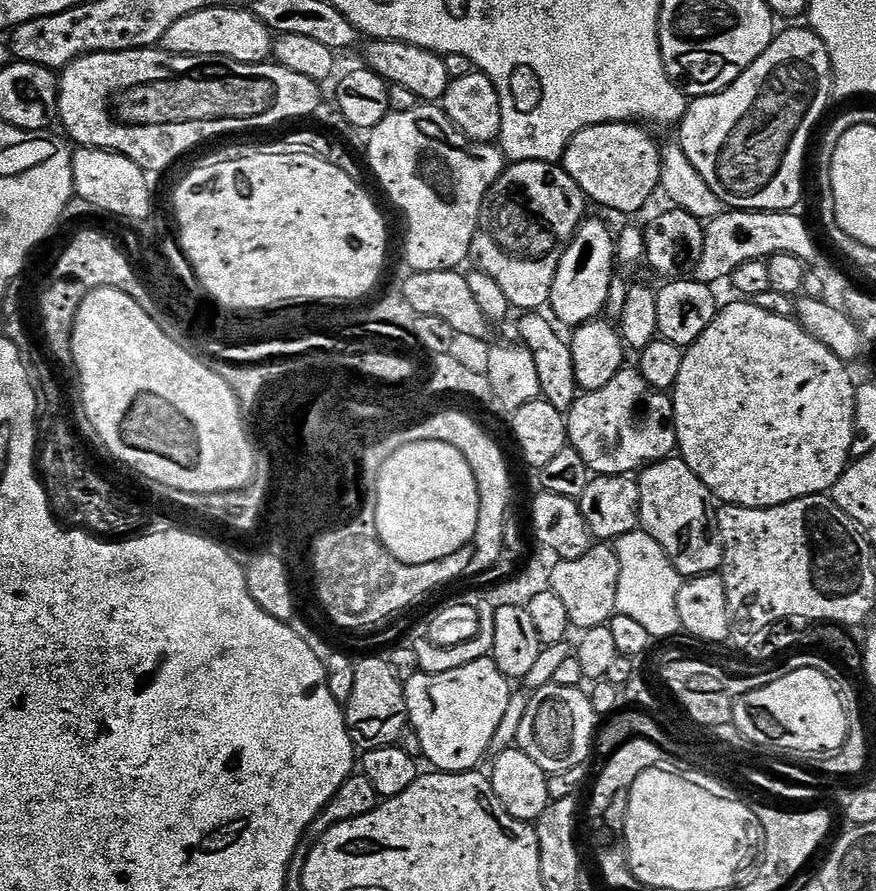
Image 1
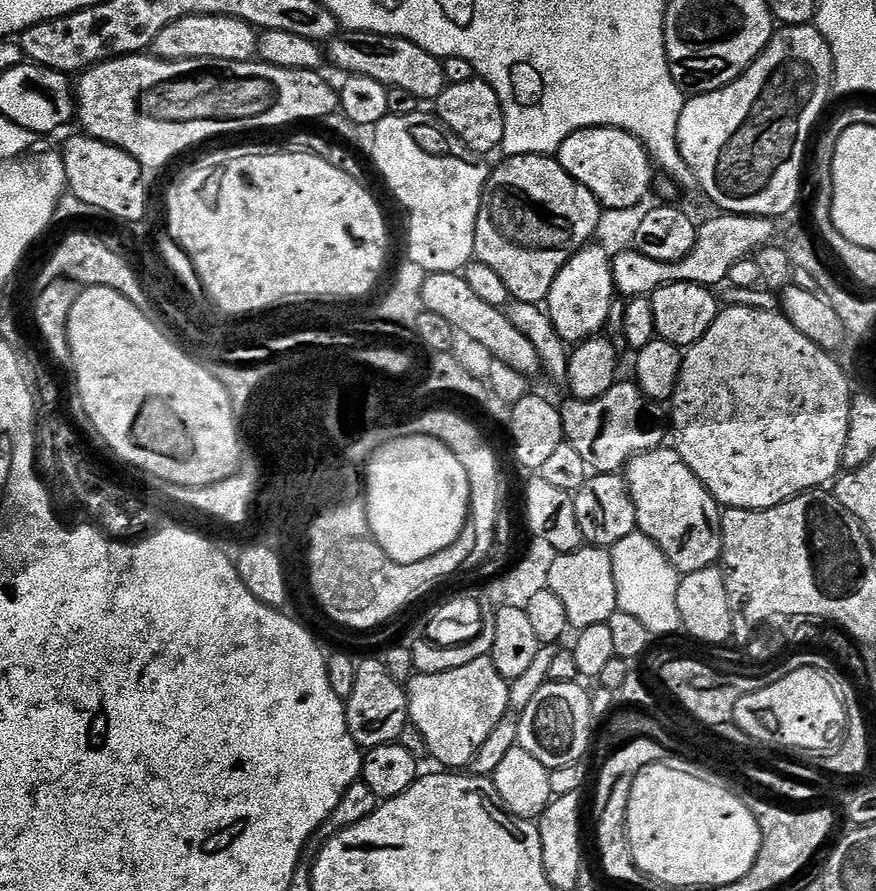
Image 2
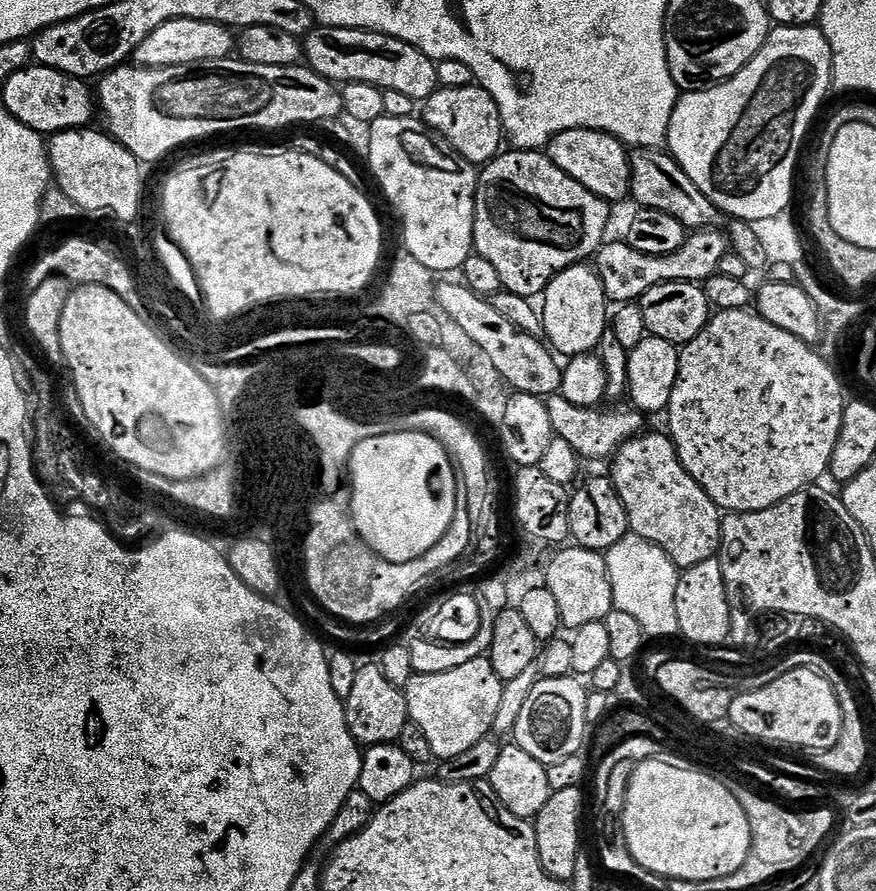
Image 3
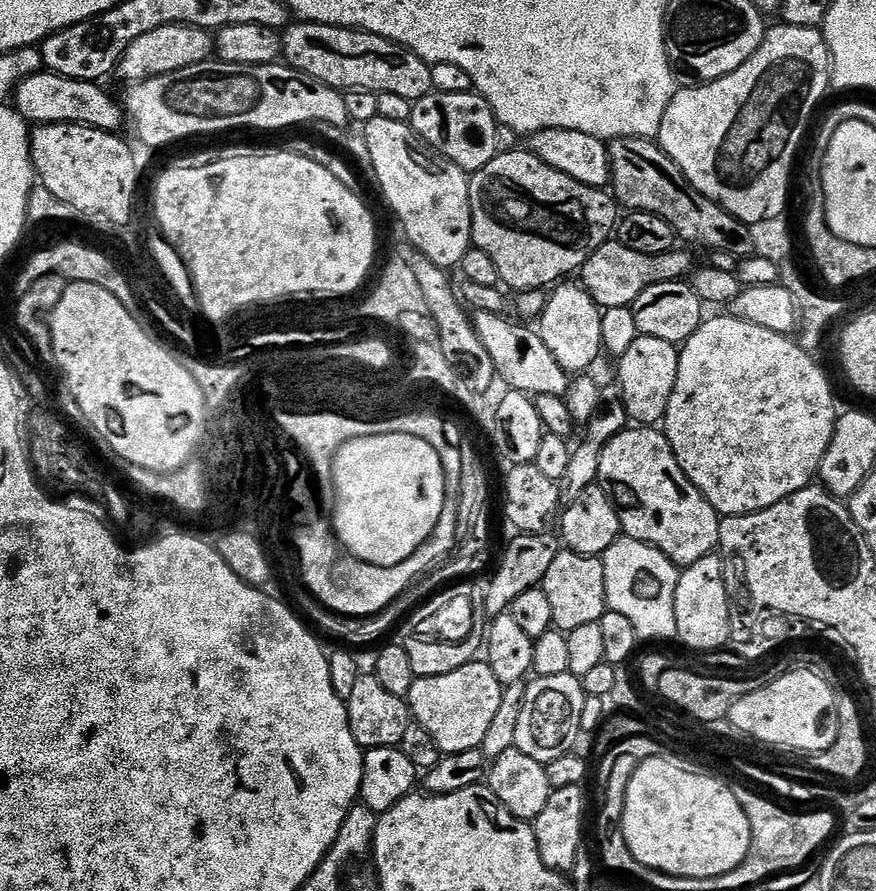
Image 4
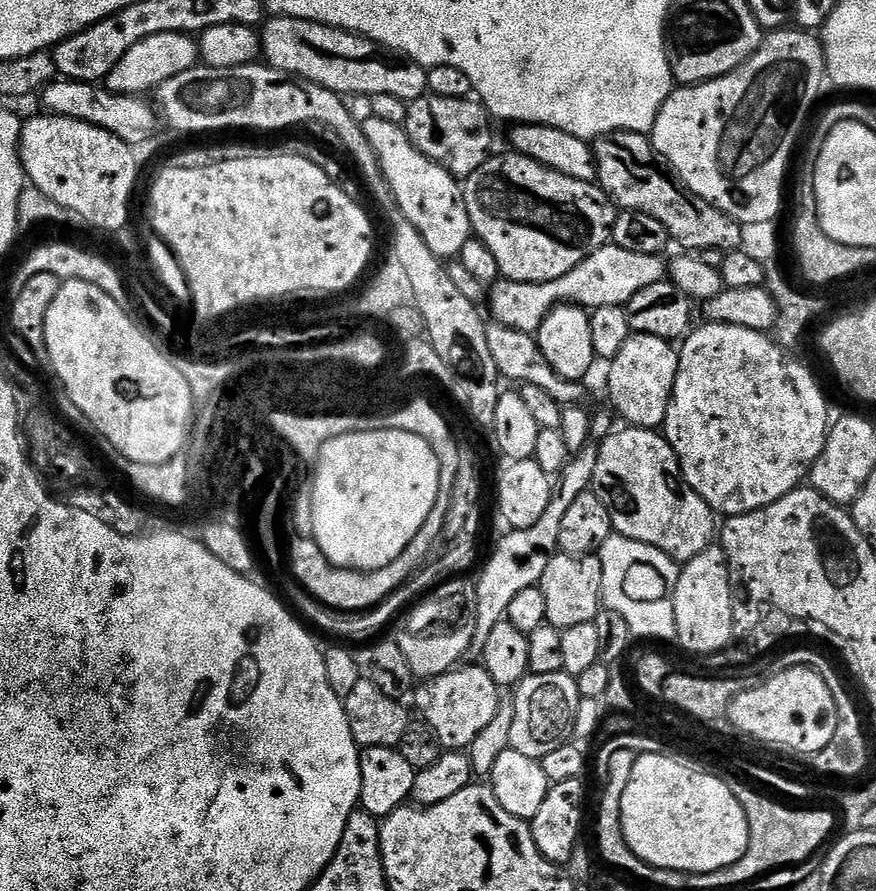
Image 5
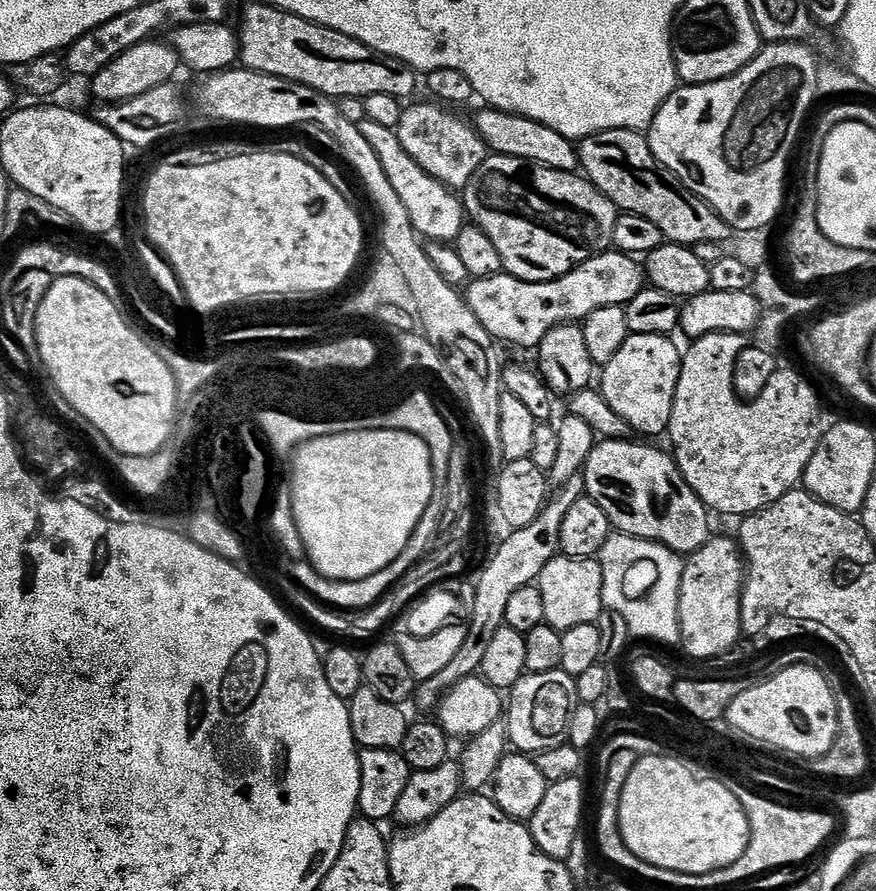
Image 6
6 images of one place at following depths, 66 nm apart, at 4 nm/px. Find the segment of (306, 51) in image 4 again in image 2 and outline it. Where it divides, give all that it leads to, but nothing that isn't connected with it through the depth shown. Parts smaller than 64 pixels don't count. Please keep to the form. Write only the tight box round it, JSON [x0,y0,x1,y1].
[326,31,446,102]

